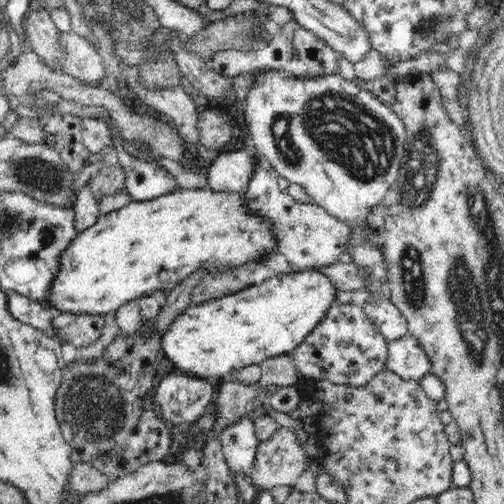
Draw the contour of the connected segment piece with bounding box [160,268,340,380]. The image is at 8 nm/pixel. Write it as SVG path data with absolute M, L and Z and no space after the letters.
M321 268L278 272L261 284L252 283L238 292L208 299L199 305L190 305L160 338L161 348L174 362L175 368L198 376L223 380L234 368L238 370L250 364L258 364L272 356L290 355L327 318L331 308L338 304L339 292L337 284Z

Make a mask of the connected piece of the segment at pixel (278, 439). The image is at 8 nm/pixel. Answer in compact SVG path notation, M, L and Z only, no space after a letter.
M279 427L268 440L260 441L257 445L248 477L252 480L252 485L256 490L271 491L276 486L287 485L292 488L306 469L307 455L303 444L297 438L296 431Z

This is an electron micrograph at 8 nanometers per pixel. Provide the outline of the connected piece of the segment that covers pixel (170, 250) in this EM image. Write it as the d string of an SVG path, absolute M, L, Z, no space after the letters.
M209 187L202 189L181 189L176 190L172 194L165 194L158 198L147 201L133 201L118 210L106 213L98 219L98 222L91 229L85 230L75 238L75 243L67 249L63 256L63 266L61 268L59 278L55 280L55 306L50 306L53 310L64 312L91 312L94 314L111 314L117 308L120 308L127 302L137 300L162 290L168 294L174 290L185 278L188 278L196 271L202 271L204 275L217 273L222 271L231 271L233 268L254 266L257 263L267 262L272 255L280 251L280 237L278 235L278 224L267 216L266 212L259 212L255 205L251 204L250 196L247 196L246 190L232 192L227 189L212 189Z

